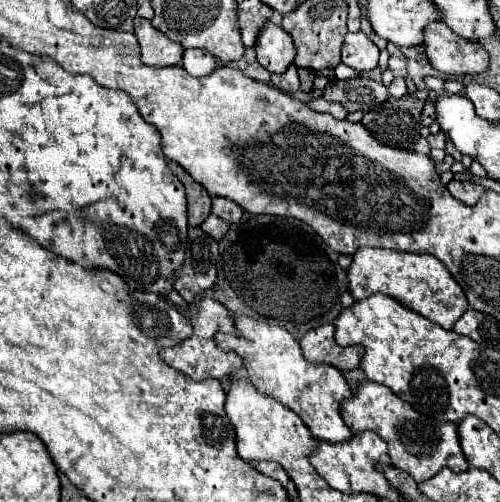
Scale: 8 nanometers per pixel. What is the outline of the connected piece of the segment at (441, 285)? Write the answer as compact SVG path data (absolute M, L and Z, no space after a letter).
M362 247L348 267L348 291L356 301L362 301L374 293L390 295L398 299L398 303L402 303L406 309L424 315L444 329L452 329L452 325L468 309L462 287L458 287L458 283L448 275L446 267L432 255Z

